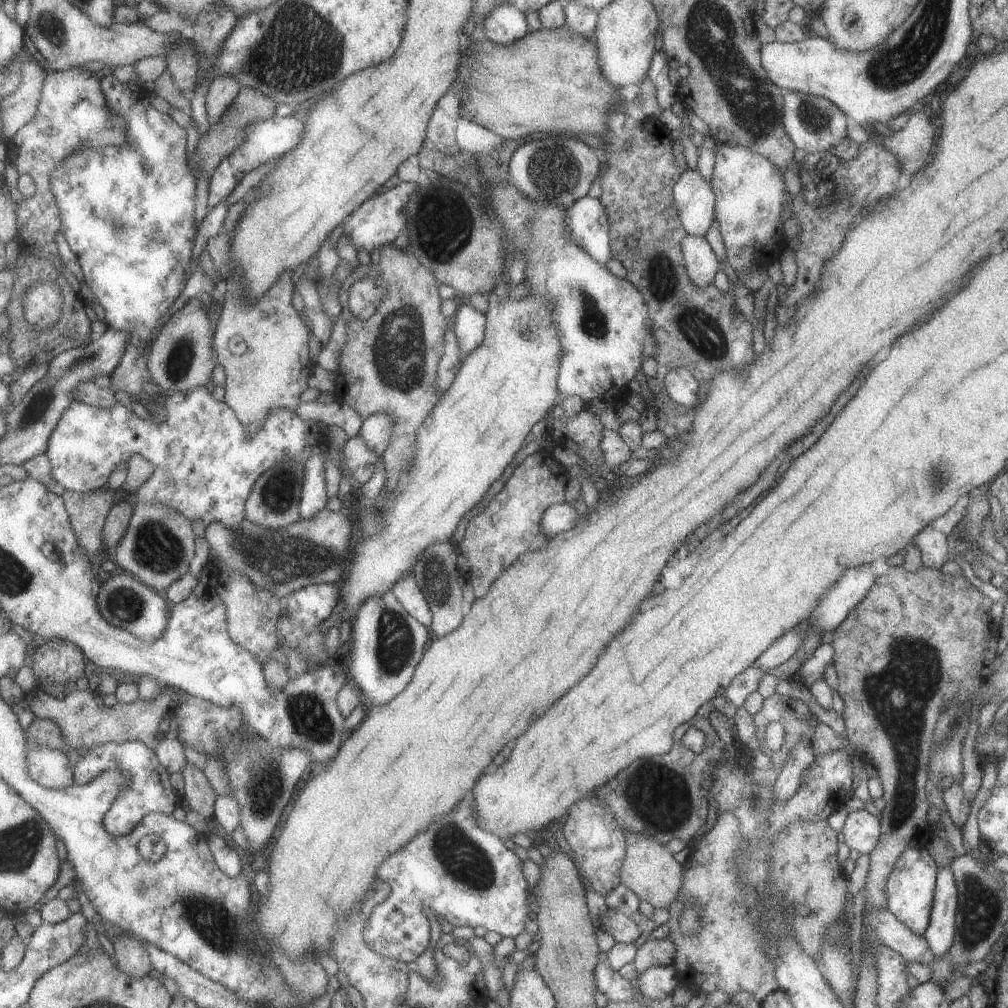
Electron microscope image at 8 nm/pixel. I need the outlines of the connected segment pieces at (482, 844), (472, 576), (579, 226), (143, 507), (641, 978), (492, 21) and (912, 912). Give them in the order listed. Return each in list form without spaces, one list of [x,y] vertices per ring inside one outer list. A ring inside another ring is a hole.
[[[473,792],[467,793],[453,813],[446,814],[441,822],[431,825],[419,834],[419,838],[415,838],[415,842],[411,842],[411,846],[404,846],[378,869],[378,878],[392,886],[388,899],[374,908],[364,928],[366,941],[378,953],[406,963],[417,960],[432,943],[432,922],[426,909],[440,915],[449,927],[482,926],[487,931],[501,934],[503,938],[523,934],[527,922],[535,918],[533,888],[525,880],[523,860],[505,846],[498,834],[480,826],[473,803]]]
[[[540,448],[517,466],[516,474],[495,495],[488,506],[468,521],[460,546],[460,570],[463,580],[472,584],[477,598],[483,598],[506,570],[522,554],[545,549],[550,536],[544,531],[542,520],[547,509],[567,502],[566,490],[571,472],[563,462],[554,458],[547,448]]]
[[[583,197],[566,214],[568,236],[600,264],[611,259],[608,216],[598,198]]]
[[[135,503],[126,535],[112,553],[118,566],[159,592],[170,588],[190,570],[196,555],[197,536],[191,519],[163,503]]]
[[[625,963],[618,973],[625,980],[637,980],[637,986],[645,998],[660,1001],[671,995],[673,988],[679,984],[675,965],[649,967],[642,973],[636,971],[635,965]]]
[[[509,3],[492,11],[479,30],[480,35],[500,45],[513,45],[530,33],[525,11],[518,10]]]
[[[925,848],[907,849],[894,862],[885,885],[886,908],[913,934],[922,936],[929,924],[937,866]]]

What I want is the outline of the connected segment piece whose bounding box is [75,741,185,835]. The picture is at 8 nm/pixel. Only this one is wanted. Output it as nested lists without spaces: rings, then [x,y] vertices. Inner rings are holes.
[[[129,741],[121,744],[110,742],[96,745],[85,760],[79,761],[79,766],[75,768],[75,778],[93,780],[99,776],[100,772],[115,768],[120,768],[131,776],[131,783],[119,793],[117,800],[113,802],[104,818],[106,829],[112,835],[132,833],[149,813],[168,812],[173,814],[173,810],[177,810],[177,807],[184,806],[183,796],[175,791],[171,784],[172,772],[162,765],[159,755],[143,741]]]

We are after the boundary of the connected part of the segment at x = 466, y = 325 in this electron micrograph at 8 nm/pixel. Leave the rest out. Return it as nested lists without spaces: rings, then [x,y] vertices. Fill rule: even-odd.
[[[472,304],[461,306],[455,317],[454,329],[459,339],[463,360],[485,342],[487,325],[488,318],[484,312]]]

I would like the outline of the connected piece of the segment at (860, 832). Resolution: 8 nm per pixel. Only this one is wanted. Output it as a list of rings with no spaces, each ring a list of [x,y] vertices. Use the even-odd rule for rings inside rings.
[[[865,809],[850,811],[841,830],[843,842],[862,854],[869,854],[877,844],[880,822]]]

